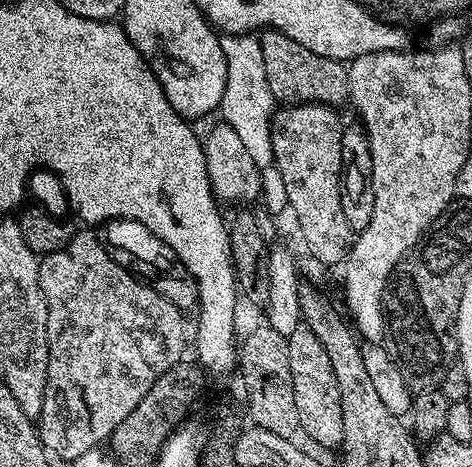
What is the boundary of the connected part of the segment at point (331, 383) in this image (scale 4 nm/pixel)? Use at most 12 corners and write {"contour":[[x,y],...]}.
{"contour":[[318,335],[288,337],[303,436],[344,443],[338,379]]}

